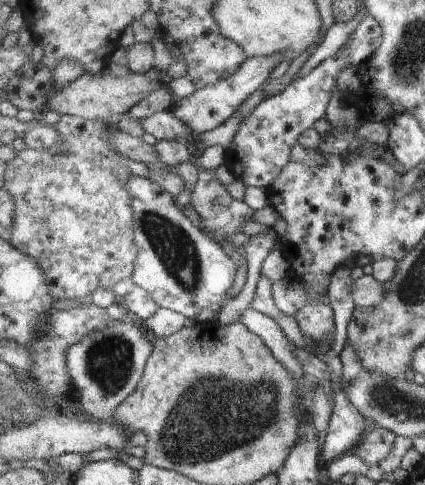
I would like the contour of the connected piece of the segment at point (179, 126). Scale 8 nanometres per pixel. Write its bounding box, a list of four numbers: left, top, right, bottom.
[141,110,195,141]

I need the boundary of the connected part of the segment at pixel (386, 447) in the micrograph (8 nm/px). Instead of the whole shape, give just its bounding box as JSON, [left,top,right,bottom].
[352,426,398,466]

